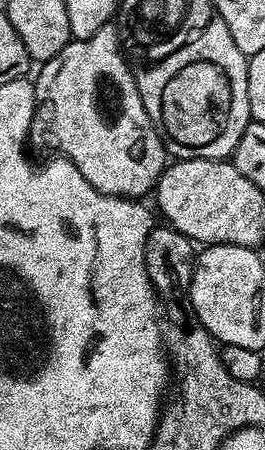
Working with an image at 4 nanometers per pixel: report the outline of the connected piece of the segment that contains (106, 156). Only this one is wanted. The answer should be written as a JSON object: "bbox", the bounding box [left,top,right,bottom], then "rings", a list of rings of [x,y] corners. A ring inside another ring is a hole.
{"bbox":[33,26,168,198],"rings":[[[107,26],[96,30],[96,34],[92,34],[92,38],[87,40],[71,39],[70,43],[64,46],[64,50],[60,50],[60,54],[56,54],[56,58],[45,61],[41,65],[42,68],[38,72],[38,80],[33,81],[34,85],[34,106],[36,109],[36,120],[40,125],[50,131],[52,139],[58,143],[58,148],[65,159],[70,160],[76,170],[80,170],[80,174],[84,174],[84,178],[96,190],[100,190],[105,196],[124,196],[127,198],[142,198],[142,195],[153,193],[154,185],[158,183],[162,177],[162,169],[168,163],[168,153],[166,147],[163,146],[162,140],[158,136],[158,132],[154,129],[153,122],[148,118],[148,110],[144,110],[144,102],[138,93],[138,87],[134,81],[134,74],[130,70],[127,57],[120,51],[120,36],[113,27]]]}

